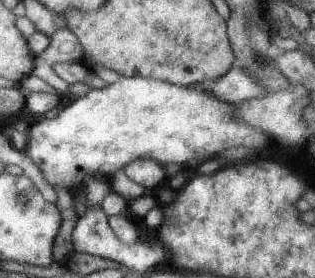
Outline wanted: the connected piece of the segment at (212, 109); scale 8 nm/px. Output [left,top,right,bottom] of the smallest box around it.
[24,76,273,195]

